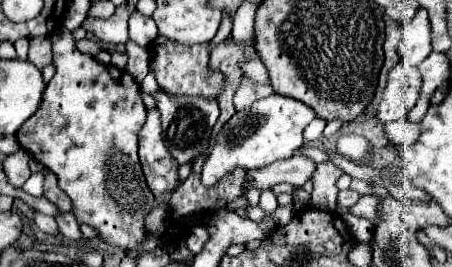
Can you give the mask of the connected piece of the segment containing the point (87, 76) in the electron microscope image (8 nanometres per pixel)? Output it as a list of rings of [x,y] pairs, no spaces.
[[[58,26],[50,34],[50,40],[54,50],[56,74],[46,84],[42,104],[38,106],[34,118],[26,120],[20,126],[16,134],[18,144],[40,166],[56,174],[58,186],[72,200],[72,212],[78,222],[96,228],[98,238],[106,244],[118,246],[122,250],[136,248],[146,236],[144,218],[154,204],[154,194],[146,186],[138,162],[138,134],[146,122],[146,108],[140,96],[140,86],[126,70],[100,64],[94,56],[82,54],[76,48],[72,34],[64,26]]]

